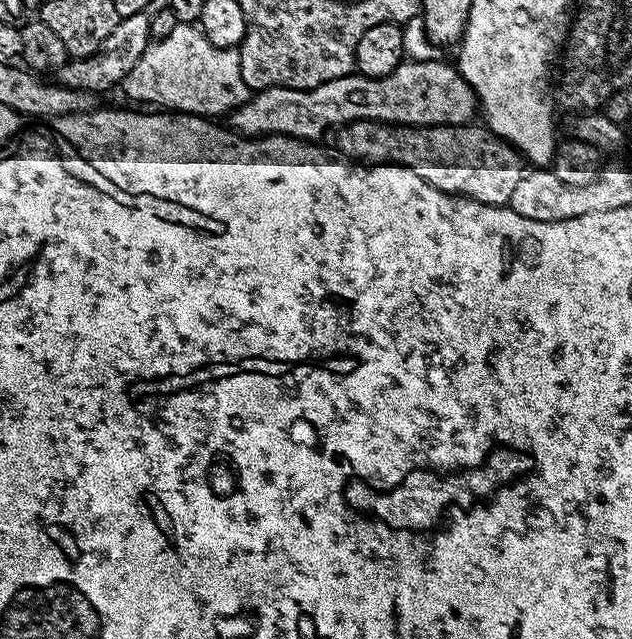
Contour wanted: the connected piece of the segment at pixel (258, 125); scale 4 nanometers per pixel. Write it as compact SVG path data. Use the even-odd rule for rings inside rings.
M439 59L429 61L405 61L393 73L385 77L370 79L358 73L352 73L334 79L328 83L317 85L308 91L298 91L288 87L270 87L264 91L256 91L248 103L242 103L230 112L231 123L243 135L251 137L286 137L300 141L315 141L327 130L338 128L345 123L358 119L369 119L373 123L389 123L409 127L462 127L470 124L477 115L475 91L461 77L458 66L443 63Z

